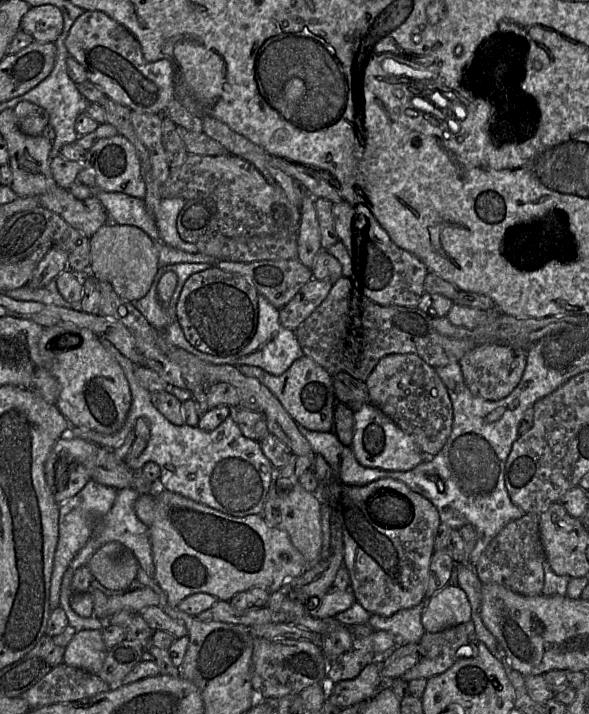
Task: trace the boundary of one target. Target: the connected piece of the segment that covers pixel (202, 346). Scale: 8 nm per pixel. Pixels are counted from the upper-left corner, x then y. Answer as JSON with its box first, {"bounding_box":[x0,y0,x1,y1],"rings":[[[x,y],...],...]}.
{"bounding_box":[176,265,258,359],"rings":[[[214,265],[187,279],[176,305],[176,321],[192,347],[223,359],[242,350],[253,337],[258,319],[257,301],[258,292],[246,278]]]}

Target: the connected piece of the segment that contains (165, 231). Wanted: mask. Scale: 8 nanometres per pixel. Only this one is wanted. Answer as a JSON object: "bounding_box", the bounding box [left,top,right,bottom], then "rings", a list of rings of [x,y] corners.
{"bounding_box":[155,198,197,253],"rings":[[[182,198],[162,199],[155,214],[155,222],[160,242],[188,253],[197,253],[197,246],[184,241],[177,231],[177,218],[185,203],[186,200]]]}

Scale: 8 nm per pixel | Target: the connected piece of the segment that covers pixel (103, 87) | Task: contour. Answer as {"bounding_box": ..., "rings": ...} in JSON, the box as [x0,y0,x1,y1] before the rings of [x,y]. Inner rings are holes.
{"bounding_box":[65,11,175,114],"rings":[[[84,11],[72,25],[65,41],[69,55],[83,66],[88,80],[109,99],[131,111],[166,114],[175,98],[174,68],[168,59],[148,62],[139,41],[123,25],[102,11]]]}

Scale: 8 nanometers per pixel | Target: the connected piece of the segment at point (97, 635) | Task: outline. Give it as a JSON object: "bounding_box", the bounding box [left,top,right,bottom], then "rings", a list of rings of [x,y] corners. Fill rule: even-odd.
{"bounding_box":[63,630,107,674],"rings":[[[82,630],[75,633],[65,648],[63,663],[98,674],[107,650],[100,630]]]}

